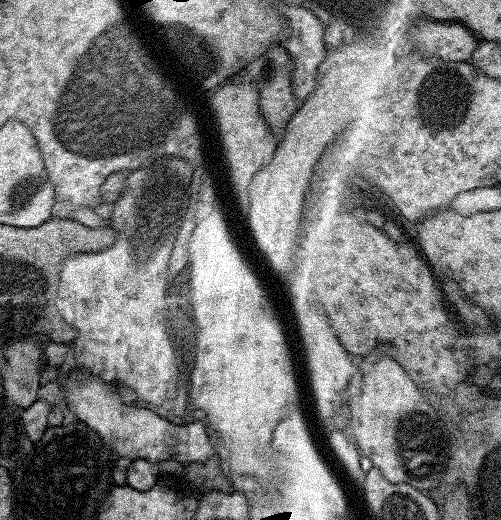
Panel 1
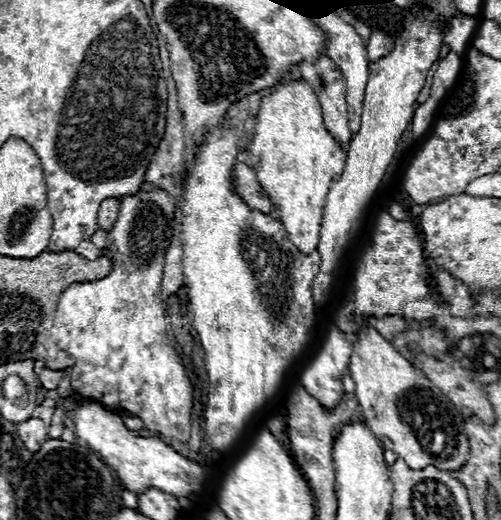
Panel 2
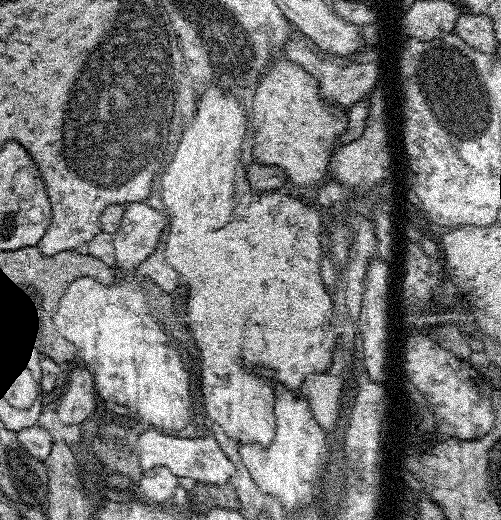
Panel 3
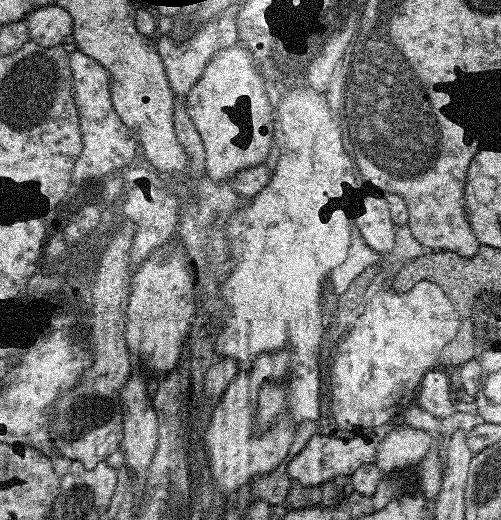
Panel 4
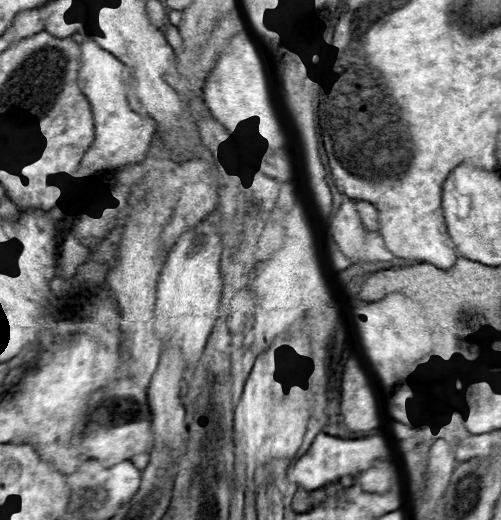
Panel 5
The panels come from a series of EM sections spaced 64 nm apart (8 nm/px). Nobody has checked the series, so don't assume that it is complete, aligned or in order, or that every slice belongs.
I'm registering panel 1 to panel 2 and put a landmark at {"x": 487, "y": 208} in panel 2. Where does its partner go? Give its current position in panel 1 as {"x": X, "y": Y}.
{"x": 482, "y": 224}

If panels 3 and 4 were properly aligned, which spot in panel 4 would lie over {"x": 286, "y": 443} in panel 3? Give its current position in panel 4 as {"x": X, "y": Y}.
{"x": 237, "y": 444}

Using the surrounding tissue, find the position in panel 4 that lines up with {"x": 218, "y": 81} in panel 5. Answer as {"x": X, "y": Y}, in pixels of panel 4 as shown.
{"x": 201, "y": 88}

